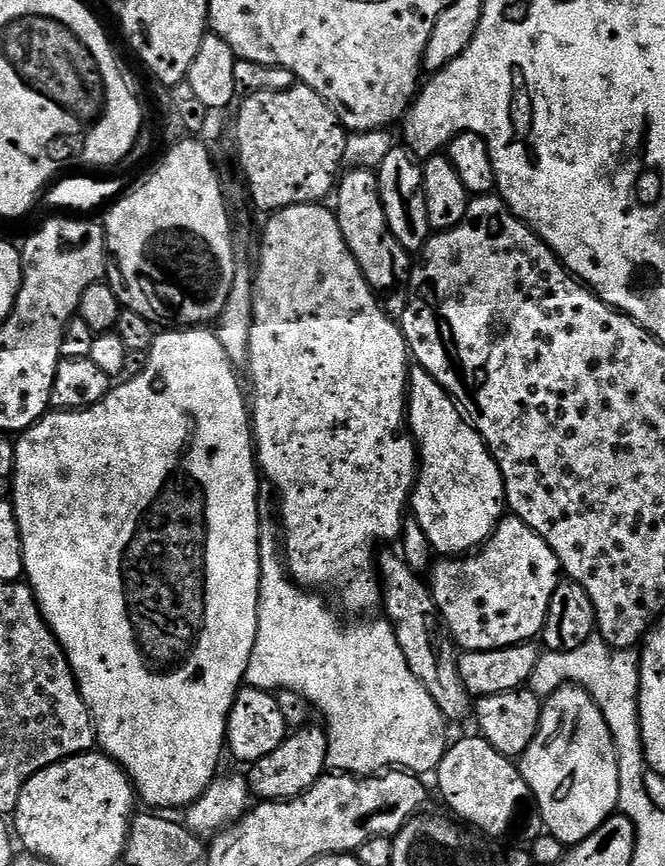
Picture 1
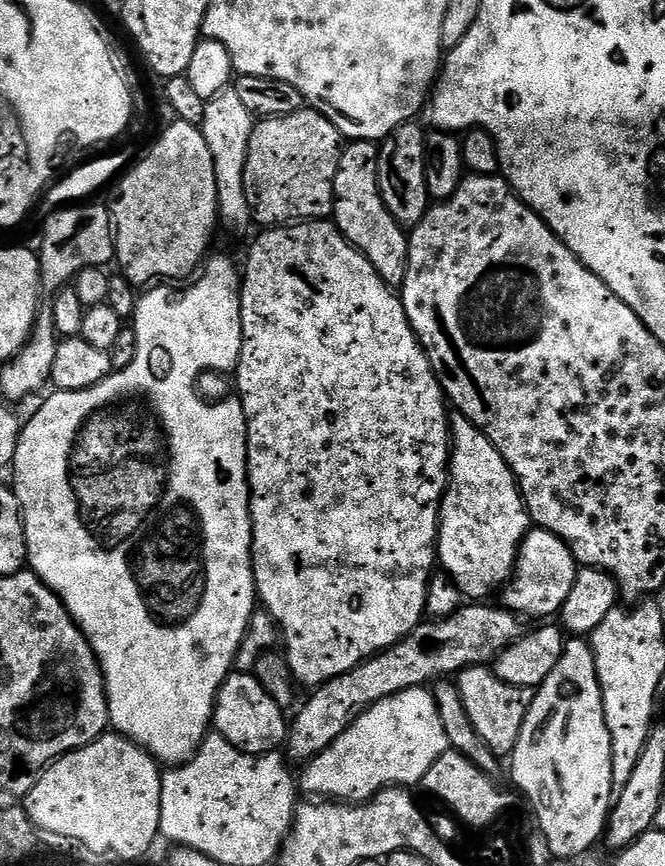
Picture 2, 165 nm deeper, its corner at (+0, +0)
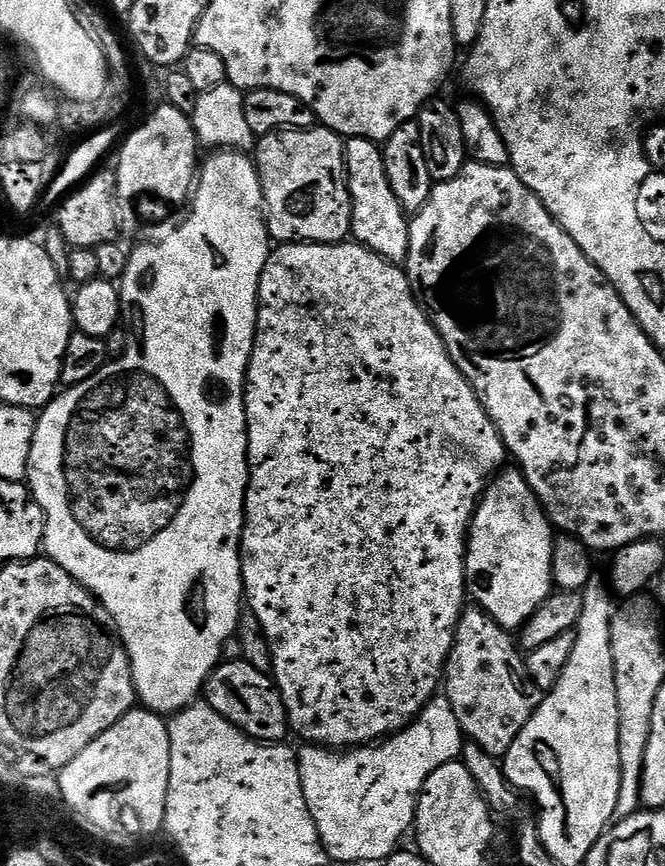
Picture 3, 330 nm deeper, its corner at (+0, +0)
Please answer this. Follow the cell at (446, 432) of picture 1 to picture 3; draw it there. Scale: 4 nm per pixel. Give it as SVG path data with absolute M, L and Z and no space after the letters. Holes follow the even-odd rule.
M504 470L499 473L489 483L484 490L484 495L480 497L479 504L476 505L476 512L472 516L472 523L468 526L468 537L466 539L466 547L464 550L464 586L469 597L472 596L475 603L487 616L494 622L498 622L501 628L505 630L518 630L528 621L530 614L534 614L534 610L538 610L538 606L542 606L542 602L546 602L554 591L554 581L552 578L552 554L554 551L554 529L548 522L548 515L544 513L536 495L530 490L530 486L524 480L524 475L519 470Z

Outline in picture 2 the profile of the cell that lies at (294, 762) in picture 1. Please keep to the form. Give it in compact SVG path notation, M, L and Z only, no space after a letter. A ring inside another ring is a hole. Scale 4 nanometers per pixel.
M468 602L444 620L432 618L421 622L393 648L365 660L346 674L334 677L329 684L320 685L309 695L312 697L305 702L304 709L296 717L291 717L286 741L287 759L313 760L359 720L370 706L394 694L431 685L441 678L455 677L466 668L491 665L525 635L524 624L525 621L509 608L495 608L492 602Z

